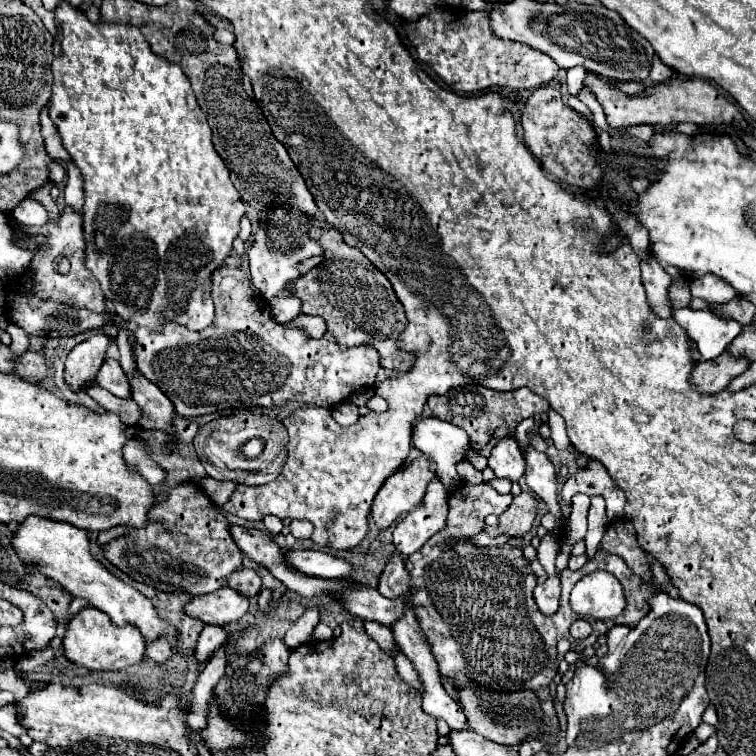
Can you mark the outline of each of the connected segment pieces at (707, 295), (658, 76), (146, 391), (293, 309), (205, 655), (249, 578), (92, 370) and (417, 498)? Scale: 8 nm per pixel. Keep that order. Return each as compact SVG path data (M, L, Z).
M705 274L699 280L693 280L691 294L701 296L703 300L707 300L711 304L723 304L737 296L737 292L735 292L735 288L731 288L731 284L727 284L725 280L719 280L719 276L711 276L711 274Z
M655 56L655 60L653 60L653 68L651 68L649 78L651 78L653 82L665 82L665 80L673 78L673 70L671 70L669 66L665 66L665 64L663 64L663 62Z
M129 376L129 384L131 384L131 392L133 392L131 398L141 408L141 418L137 422L137 428L139 430L157 428L157 430L171 432L173 418L177 416L171 400L147 378L131 378Z
M275 296L271 298L271 314L275 322L285 324L301 314L301 300L297 296Z
M203 626L203 630L201 630L201 634L199 634L199 640L197 640L197 648L195 648L195 656L197 656L197 660L199 662L207 662L211 656L213 656L213 652L215 652L215 648L217 646L221 646L223 642L225 642L227 638L225 638L225 630L221 628L221 626Z
M243 568L243 570L237 570L233 572L233 576L229 578L229 586L231 588L237 588L241 594L253 598L261 592L261 576L257 574L257 570L253 568Z
M97 332L95 336L83 340L69 352L65 362L65 380L73 390L85 388L95 380L111 342L113 336L107 336L105 332Z
M419 454L409 466L399 468L383 482L371 506L371 518L379 528L387 528L393 520L407 514L423 500L427 484L437 478L437 472L431 470L431 466L433 460Z

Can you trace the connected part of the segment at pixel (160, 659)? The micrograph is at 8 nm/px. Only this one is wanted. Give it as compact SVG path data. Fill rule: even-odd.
M159 638L159 640L151 642L151 644L147 644L147 652L145 654L147 654L147 658L151 658L157 664L165 664L175 652L177 650L165 638Z

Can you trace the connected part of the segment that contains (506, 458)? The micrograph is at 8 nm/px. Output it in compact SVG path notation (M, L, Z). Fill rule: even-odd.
M509 436L501 438L493 446L487 460L489 460L489 468L495 472L497 478L509 478L511 482L517 482L525 472L523 454L521 454L517 442Z

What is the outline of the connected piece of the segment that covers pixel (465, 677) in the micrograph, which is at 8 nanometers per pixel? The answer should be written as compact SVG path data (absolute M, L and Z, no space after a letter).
M461 482L457 488L453 488L449 494L447 526L405 560L405 566L411 574L411 602L415 604L415 614L443 676L455 678L459 686L477 682L479 686L487 686L491 690L533 690L543 702L547 722L545 732L557 732L559 720L549 694L549 682L557 674L557 642L561 638L571 640L569 626L579 618L569 606L569 592L573 584L583 574L601 568L615 574L625 588L627 606L621 616L613 620L587 618L593 626L593 634L585 640L585 646L589 646L615 624L637 624L643 616L647 616L649 598L665 592L663 586L667 586L671 580L663 564L653 558L653 588L653 584L643 582L621 556L607 554L603 548L597 548L595 556L587 560L581 570L573 572L565 568L559 574L561 606L553 616L543 616L533 600L535 576L523 556L523 550L511 544L503 548L477 548L471 542L471 538L483 530L485 516L505 512L511 500L513 494L499 494L489 484Z

